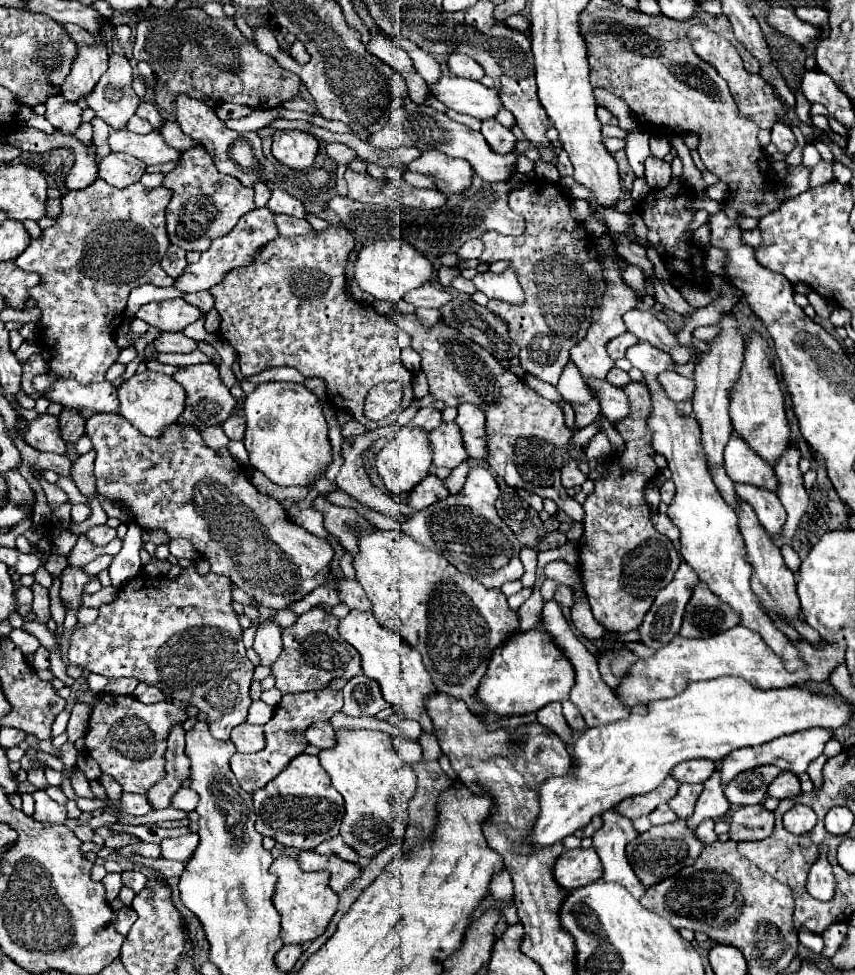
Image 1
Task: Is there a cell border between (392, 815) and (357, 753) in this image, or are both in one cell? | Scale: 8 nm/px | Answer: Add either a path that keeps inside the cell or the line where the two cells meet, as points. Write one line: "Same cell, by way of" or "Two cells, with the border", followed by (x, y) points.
Same cell, by way of (391, 815)

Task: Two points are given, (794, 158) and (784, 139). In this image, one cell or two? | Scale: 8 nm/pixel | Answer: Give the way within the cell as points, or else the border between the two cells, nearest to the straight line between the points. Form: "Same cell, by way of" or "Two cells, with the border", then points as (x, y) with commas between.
Two cells, with the border (788, 154), (794, 149), (794, 146), (796, 145), (796, 137), (793, 131), (791, 130), (790, 125)

